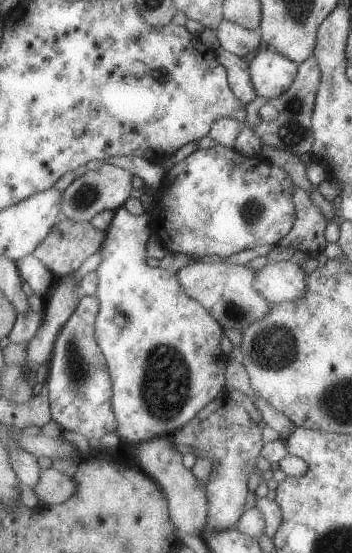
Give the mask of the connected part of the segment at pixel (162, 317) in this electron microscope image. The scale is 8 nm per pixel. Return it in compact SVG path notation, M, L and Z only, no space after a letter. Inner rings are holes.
M124 206L113 210L114 215L105 231L104 245L99 249L102 263L95 269L98 313L94 322L94 337L110 375L111 407L122 441L135 445L164 437L185 423L224 390L226 358L220 349L223 329L208 312L180 289L175 273L146 265L146 241L152 233L150 214L135 216Z

